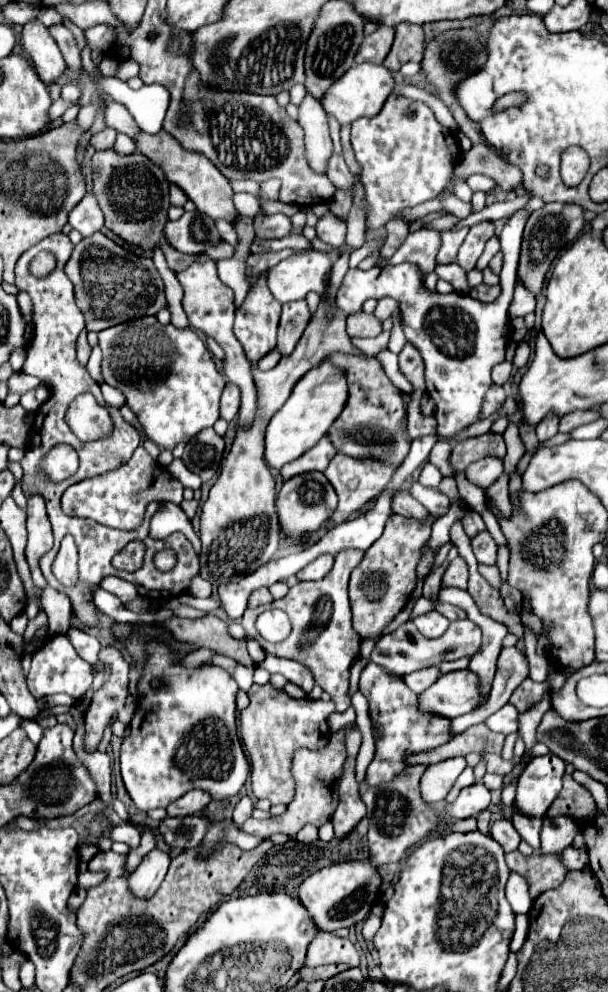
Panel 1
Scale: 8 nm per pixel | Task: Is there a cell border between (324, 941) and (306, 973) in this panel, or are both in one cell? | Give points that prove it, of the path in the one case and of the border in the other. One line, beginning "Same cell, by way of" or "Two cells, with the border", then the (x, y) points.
Two cells, with the border (306, 965), (308, 967), (319, 967), (327, 964), (345, 963), (348, 964), (350, 967)

